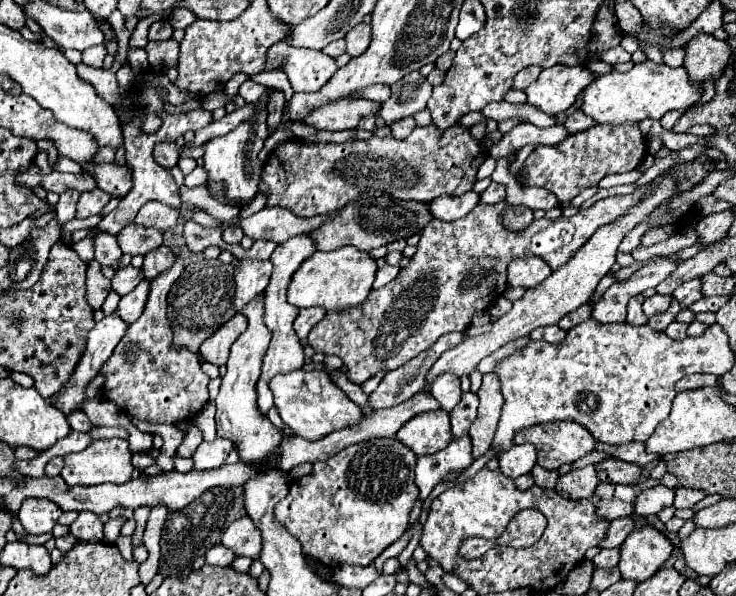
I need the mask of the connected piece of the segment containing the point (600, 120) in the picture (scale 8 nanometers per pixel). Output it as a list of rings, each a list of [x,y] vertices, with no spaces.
[[[653,61],[637,63],[629,73],[611,71],[601,75],[585,87],[581,111],[591,117],[597,125],[621,125],[621,123],[639,123],[643,119],[659,121],[667,111],[687,109],[701,99],[701,91],[689,83],[685,67],[671,69],[669,65],[655,65]]]

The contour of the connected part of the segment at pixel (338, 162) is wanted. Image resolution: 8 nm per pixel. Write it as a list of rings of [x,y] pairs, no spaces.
[[[435,125],[417,127],[407,139],[397,141],[389,137],[371,137],[369,141],[347,141],[347,143],[307,143],[301,139],[289,139],[275,147],[263,165],[259,175],[257,193],[267,195],[265,207],[281,205],[291,209],[299,217],[313,217],[319,213],[343,209],[349,201],[369,199],[369,197],[383,197],[391,195],[397,199],[415,199],[415,201],[433,201],[441,195],[463,195],[475,183],[475,175],[479,165],[485,161],[479,141],[473,141],[469,129],[451,127],[443,139],[439,139],[439,131]]]

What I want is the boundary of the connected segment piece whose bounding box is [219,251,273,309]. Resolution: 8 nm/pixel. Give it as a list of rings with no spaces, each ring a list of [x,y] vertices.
[[[223,251],[219,255],[219,259],[223,263],[233,263],[235,265],[235,283],[237,283],[235,307],[237,309],[241,309],[245,303],[255,299],[257,293],[265,291],[265,287],[269,283],[269,277],[271,277],[271,271],[273,271],[269,261],[241,259],[241,263],[237,265],[237,261],[233,259],[233,255],[229,251]]]

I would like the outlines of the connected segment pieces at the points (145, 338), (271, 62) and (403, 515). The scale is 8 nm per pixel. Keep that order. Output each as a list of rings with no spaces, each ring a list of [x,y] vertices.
[[[177,257],[175,267],[151,281],[151,295],[143,315],[127,327],[127,333],[115,347],[113,355],[99,369],[105,377],[101,387],[103,397],[113,401],[121,411],[139,421],[149,421],[153,425],[165,423],[185,423],[191,421],[203,405],[209,401],[209,377],[201,371],[199,357],[191,351],[173,349],[173,331],[167,321],[167,293],[183,271],[183,261]]]
[[[289,31],[285,39],[267,51],[265,71],[279,67],[280,61],[285,60],[283,71],[287,73],[293,91],[319,91],[319,87],[323,87],[323,83],[327,83],[327,79],[337,71],[335,59],[315,49],[291,45],[291,35],[293,33]]]
[[[371,439],[345,447],[327,461],[313,463],[313,471],[291,483],[285,499],[275,505],[275,519],[303,545],[303,553],[329,569],[339,565],[367,567],[395,543],[409,525],[409,513],[419,499],[415,485],[417,455],[397,439]]]

